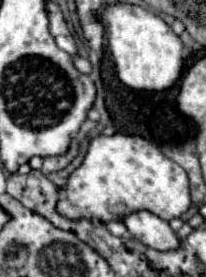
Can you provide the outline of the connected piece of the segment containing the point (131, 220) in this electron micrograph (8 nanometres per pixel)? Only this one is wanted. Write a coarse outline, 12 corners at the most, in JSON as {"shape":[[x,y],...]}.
{"shape":[[149,211],[123,219],[133,239],[157,251],[175,251],[181,239]]}

